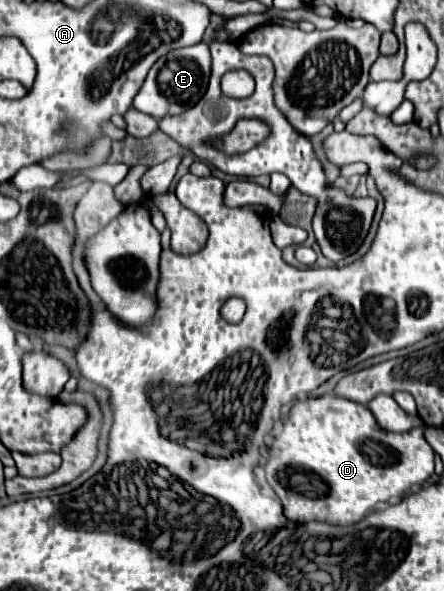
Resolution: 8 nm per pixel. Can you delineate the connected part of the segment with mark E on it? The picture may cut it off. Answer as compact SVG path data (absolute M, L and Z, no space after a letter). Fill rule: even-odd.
M204 41L192 47L182 47L166 53L152 65L140 93L134 97L134 109L152 115L154 119L184 113L186 109L196 105L196 101L206 93L210 69L212 69L210 51L208 51L208 43Z

